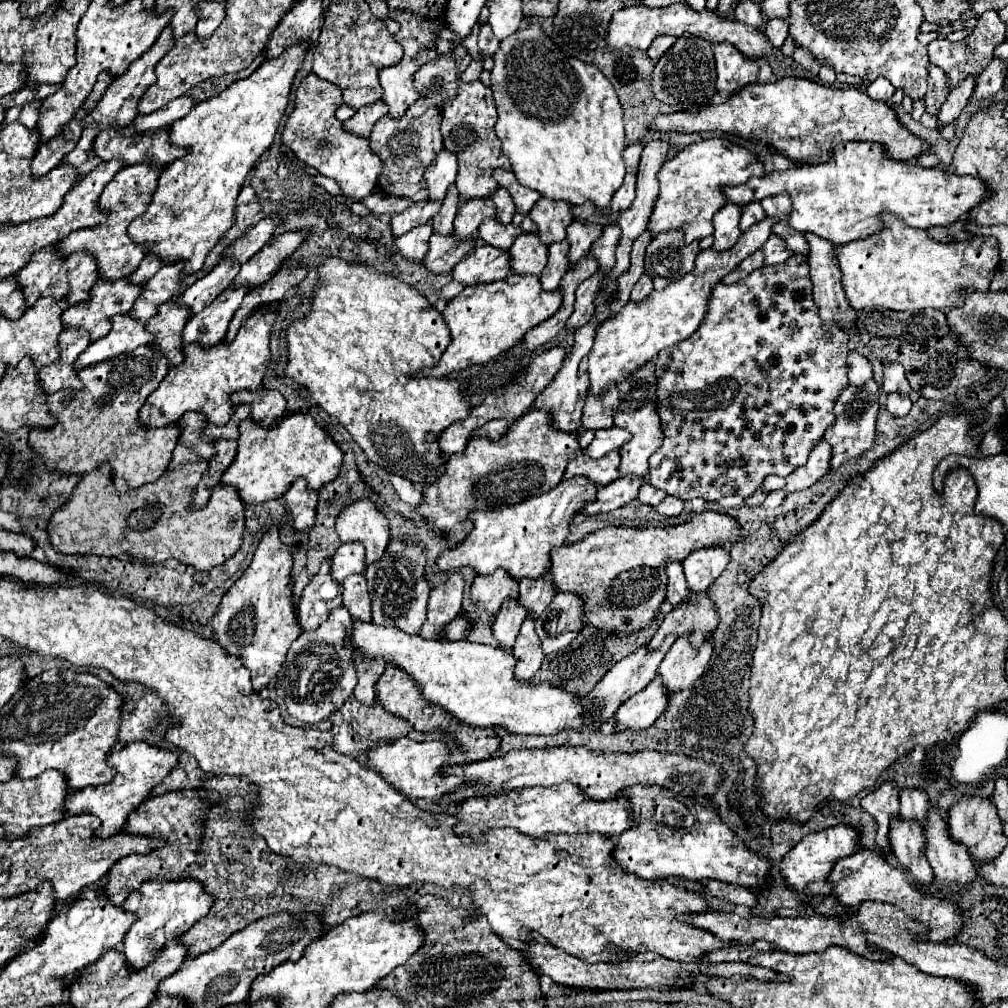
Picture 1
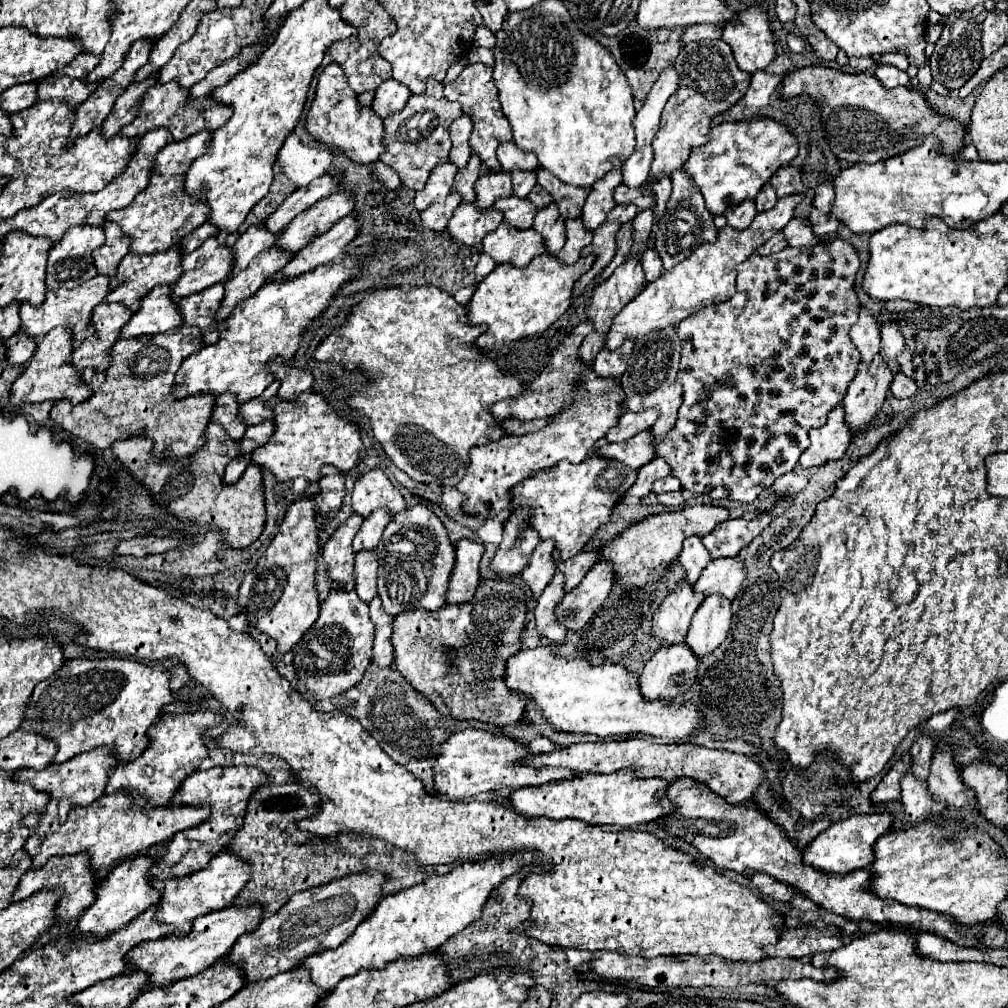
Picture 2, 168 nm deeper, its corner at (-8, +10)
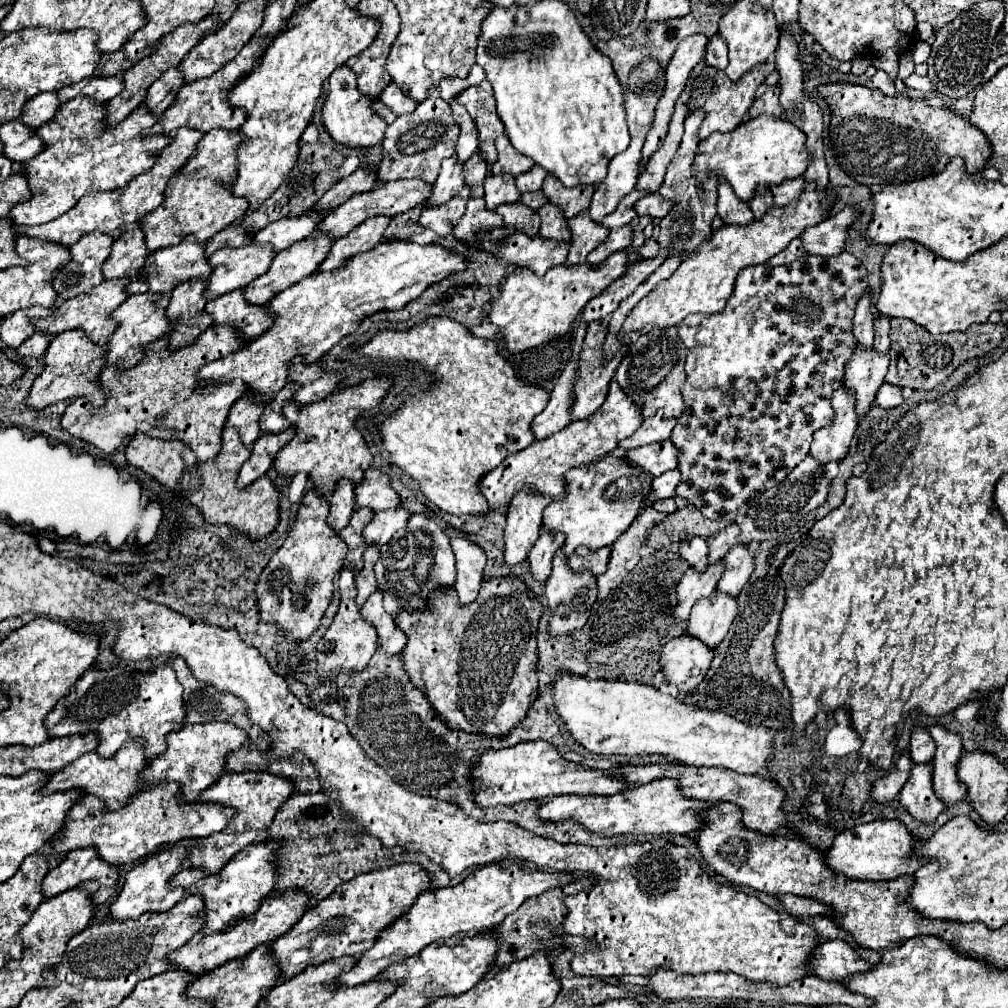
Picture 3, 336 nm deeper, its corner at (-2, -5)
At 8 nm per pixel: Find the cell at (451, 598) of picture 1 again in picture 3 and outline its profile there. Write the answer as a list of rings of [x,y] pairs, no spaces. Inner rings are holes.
[[[452,538],[452,550],[456,556],[456,584],[460,604],[470,604],[476,600],[482,586],[482,568],[486,564],[486,554],[480,546],[466,538]]]

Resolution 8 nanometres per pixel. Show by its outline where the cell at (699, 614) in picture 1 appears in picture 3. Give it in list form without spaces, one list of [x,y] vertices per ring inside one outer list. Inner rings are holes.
[[[738,546],[732,548],[724,558],[724,574],[718,580],[716,590],[724,592],[728,596],[738,596],[738,592],[744,588],[748,582],[752,570],[754,570],[754,560],[748,554],[748,546]]]

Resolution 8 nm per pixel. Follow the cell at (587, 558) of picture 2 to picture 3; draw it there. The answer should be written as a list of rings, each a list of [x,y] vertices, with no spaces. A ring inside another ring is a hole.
[[[582,548],[582,552],[576,552],[574,556],[568,558],[568,566],[572,568],[572,572],[590,572],[592,576],[600,576],[602,572],[606,572],[606,564],[608,564],[608,556],[610,556],[610,548],[600,548],[598,552],[586,552],[586,548]]]

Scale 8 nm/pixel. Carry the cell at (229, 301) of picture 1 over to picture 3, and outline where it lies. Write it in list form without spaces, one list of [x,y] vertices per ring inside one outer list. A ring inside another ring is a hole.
[[[310,236],[310,238],[304,238],[302,242],[294,242],[290,248],[278,252],[268,268],[268,272],[264,272],[262,276],[258,276],[256,280],[252,280],[246,288],[244,288],[244,298],[248,304],[252,306],[260,306],[260,304],[266,304],[274,294],[278,294],[278,290],[284,290],[296,282],[300,282],[302,278],[310,276],[318,264],[326,258],[330,250],[330,244],[326,244],[326,240],[322,240],[322,236]]]

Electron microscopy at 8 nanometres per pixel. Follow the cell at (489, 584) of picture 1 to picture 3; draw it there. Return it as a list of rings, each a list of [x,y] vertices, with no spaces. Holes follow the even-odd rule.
[[[530,490],[520,492],[514,496],[508,516],[506,516],[506,528],[504,528],[504,562],[508,566],[522,564],[532,550],[534,542],[540,536],[540,524],[542,524],[542,510],[552,502],[554,498],[532,494]]]

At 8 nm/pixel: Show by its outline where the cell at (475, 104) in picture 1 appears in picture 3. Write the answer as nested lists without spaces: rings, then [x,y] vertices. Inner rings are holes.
[[[484,80],[480,84],[476,84],[476,86],[470,86],[470,88],[462,90],[458,96],[454,96],[454,100],[458,104],[464,104],[466,112],[476,122],[480,156],[488,164],[494,164],[496,162],[494,142],[504,132],[504,124],[502,124],[502,120],[498,120],[490,82]]]

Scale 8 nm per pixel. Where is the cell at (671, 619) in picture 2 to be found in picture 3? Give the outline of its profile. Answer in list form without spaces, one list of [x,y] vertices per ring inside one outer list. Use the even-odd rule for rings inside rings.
[[[722,562],[714,564],[714,568],[708,566],[704,572],[696,572],[694,568],[688,568],[686,574],[682,576],[678,588],[676,588],[678,604],[676,604],[674,612],[672,612],[672,620],[686,622],[692,606],[700,598],[708,598],[714,592],[716,580],[720,576],[722,576]]]

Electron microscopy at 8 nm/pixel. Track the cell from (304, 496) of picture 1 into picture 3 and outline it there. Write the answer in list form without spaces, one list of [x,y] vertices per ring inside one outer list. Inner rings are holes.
[[[338,480],[334,494],[328,498],[330,514],[328,524],[338,532],[342,526],[348,524],[354,512],[354,484],[350,480]]]

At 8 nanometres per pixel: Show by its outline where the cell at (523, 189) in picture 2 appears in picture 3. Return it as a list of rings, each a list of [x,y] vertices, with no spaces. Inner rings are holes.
[[[534,166],[530,172],[524,172],[522,176],[516,178],[516,188],[518,188],[520,194],[524,194],[524,192],[538,192],[544,178],[546,178],[546,172],[542,172],[542,168]]]

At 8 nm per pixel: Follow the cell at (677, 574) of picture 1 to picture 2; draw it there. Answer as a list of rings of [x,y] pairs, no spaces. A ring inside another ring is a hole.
[[[690,537],[684,541],[684,549],[680,553],[680,563],[686,569],[686,581],[696,583],[700,577],[700,569],[704,569],[710,563],[708,549],[704,549],[700,537]]]

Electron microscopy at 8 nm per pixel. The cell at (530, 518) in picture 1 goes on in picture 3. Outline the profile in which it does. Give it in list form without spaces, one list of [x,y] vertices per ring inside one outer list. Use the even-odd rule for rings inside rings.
[[[604,456],[602,460],[576,466],[566,472],[564,478],[564,498],[550,502],[542,514],[542,528],[546,528],[546,532],[560,532],[566,536],[562,546],[564,556],[574,554],[580,546],[586,546],[592,552],[602,546],[610,546],[642,512],[642,504],[650,494],[652,482],[650,474],[642,472],[636,466],[620,462],[614,456]]]

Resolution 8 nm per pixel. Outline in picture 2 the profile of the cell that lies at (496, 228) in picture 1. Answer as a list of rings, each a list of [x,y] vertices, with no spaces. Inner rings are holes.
[[[516,195],[510,197],[500,197],[500,201],[494,203],[494,209],[504,213],[504,221],[508,221],[510,225],[518,227],[518,229],[528,229],[534,223],[534,215],[536,215],[536,205],[528,199],[520,199]]]

